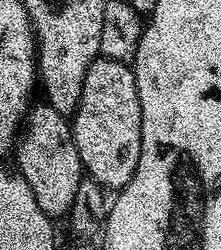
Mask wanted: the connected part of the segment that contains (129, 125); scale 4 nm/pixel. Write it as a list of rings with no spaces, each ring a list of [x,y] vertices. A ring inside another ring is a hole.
[[[94,60],[83,78],[83,94],[71,125],[84,171],[107,190],[125,188],[139,166],[143,146],[137,76],[128,63]]]

